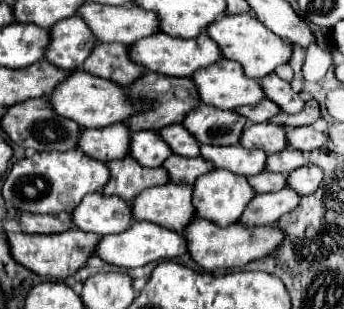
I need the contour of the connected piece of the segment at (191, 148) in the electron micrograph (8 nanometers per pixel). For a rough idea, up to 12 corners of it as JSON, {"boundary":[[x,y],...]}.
{"boundary":[[184,124],[160,130],[174,154],[198,156],[200,142]]}

